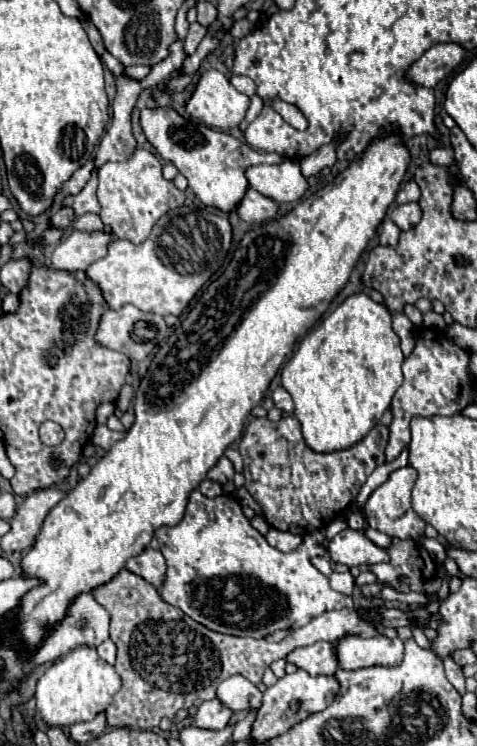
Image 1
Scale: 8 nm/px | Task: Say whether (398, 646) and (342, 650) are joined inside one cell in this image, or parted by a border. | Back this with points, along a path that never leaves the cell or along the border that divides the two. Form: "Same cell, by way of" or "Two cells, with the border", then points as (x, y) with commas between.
Same cell, by way of (377, 648), (350, 649)

